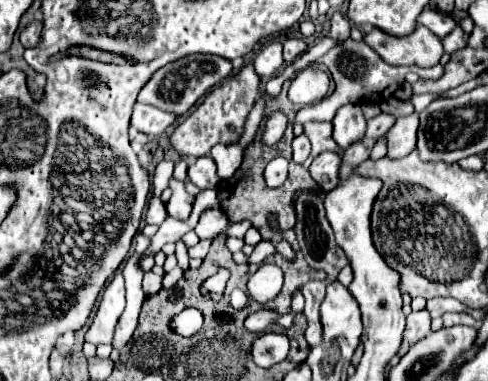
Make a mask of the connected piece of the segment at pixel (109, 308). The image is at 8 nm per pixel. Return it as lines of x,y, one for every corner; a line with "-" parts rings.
121,269
115,271
113,279
107,281
103,289
103,299
99,303
99,309
93,317
93,323
85,335
85,341
99,345
99,343
111,343
113,329
117,325
119,315
125,309
125,287
123,287
123,273

